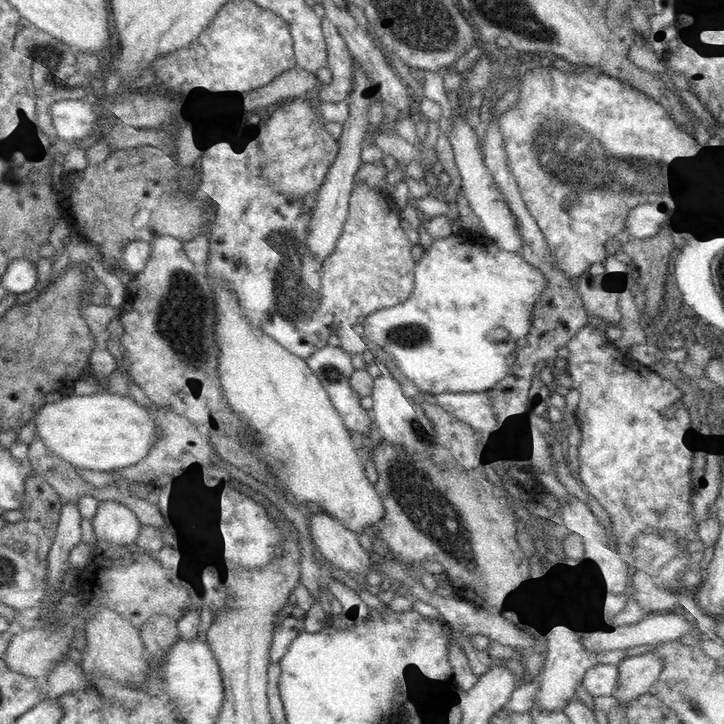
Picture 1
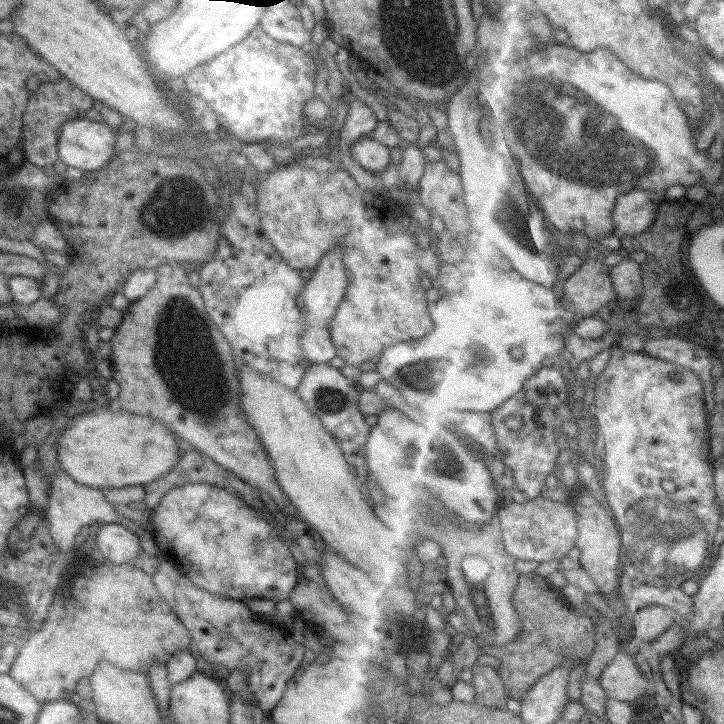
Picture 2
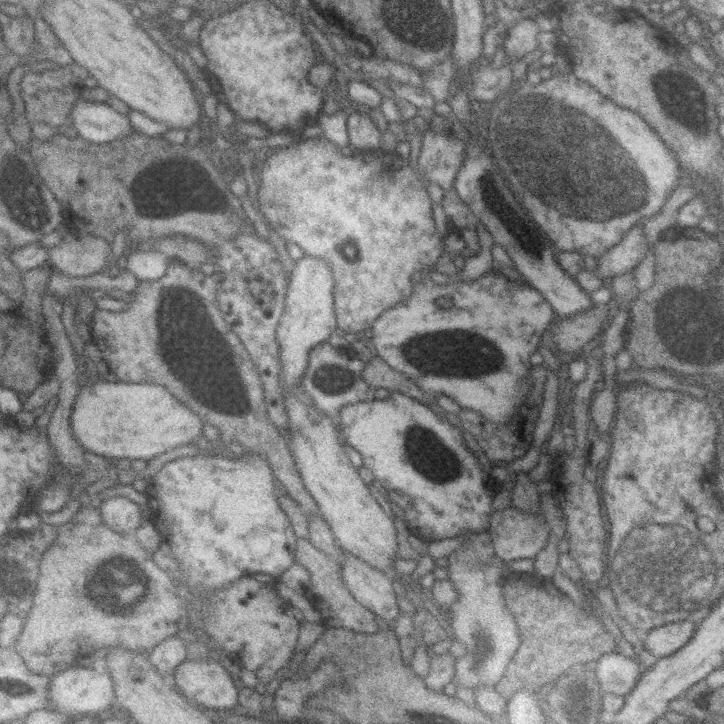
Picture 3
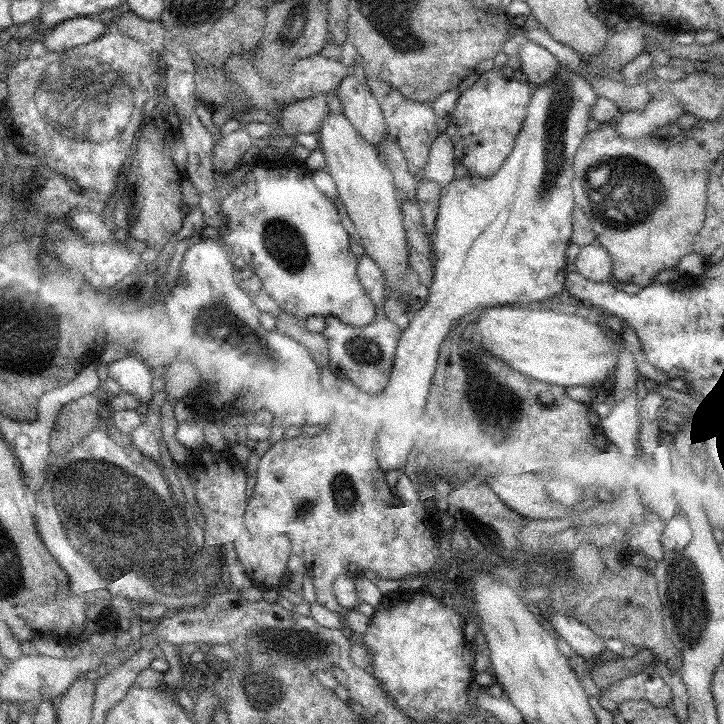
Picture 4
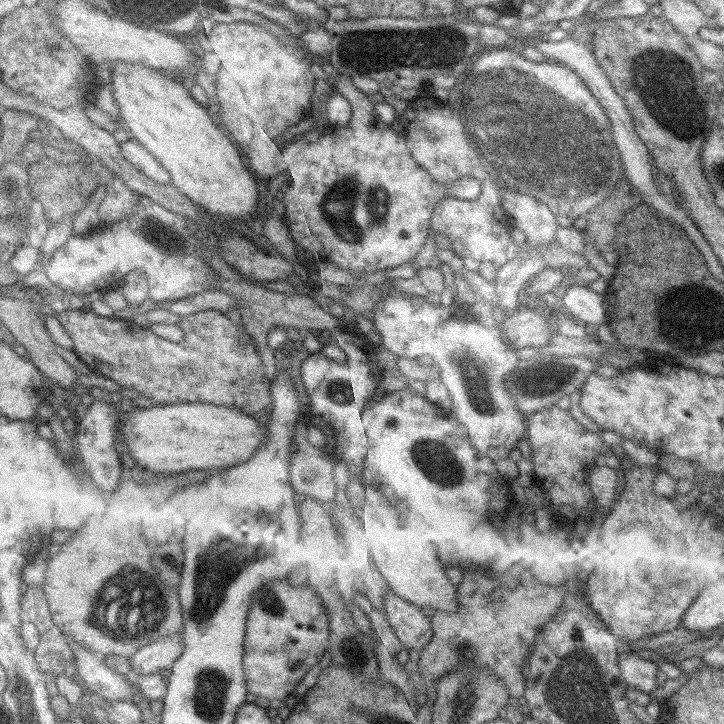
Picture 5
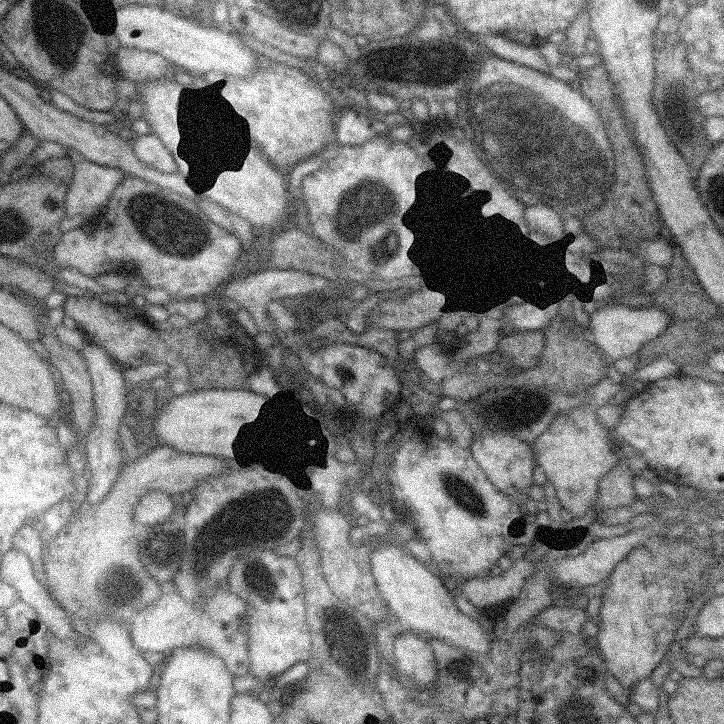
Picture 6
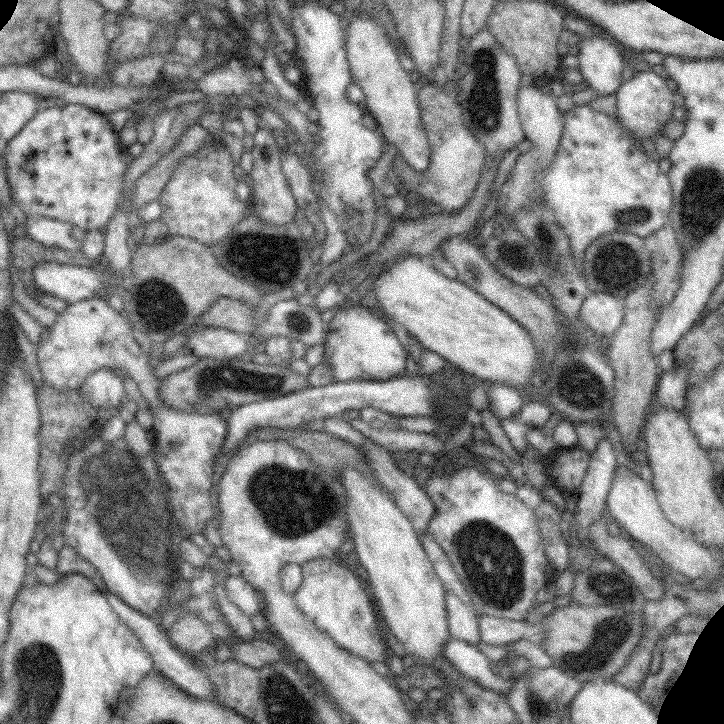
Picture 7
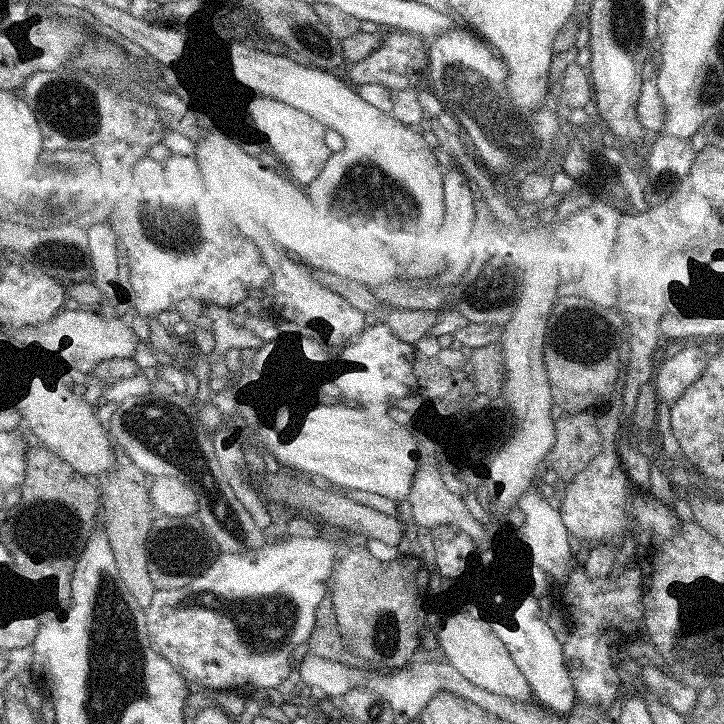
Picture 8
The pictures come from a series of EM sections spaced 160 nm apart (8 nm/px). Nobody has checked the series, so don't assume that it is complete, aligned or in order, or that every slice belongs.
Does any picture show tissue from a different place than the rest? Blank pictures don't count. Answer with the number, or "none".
none

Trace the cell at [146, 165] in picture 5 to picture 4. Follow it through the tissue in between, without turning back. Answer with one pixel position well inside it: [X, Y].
[584, 643]

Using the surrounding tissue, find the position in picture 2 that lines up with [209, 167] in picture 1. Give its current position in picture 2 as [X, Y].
[223, 204]

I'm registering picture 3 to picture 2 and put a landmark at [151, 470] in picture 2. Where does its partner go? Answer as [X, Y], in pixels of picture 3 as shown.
[147, 442]

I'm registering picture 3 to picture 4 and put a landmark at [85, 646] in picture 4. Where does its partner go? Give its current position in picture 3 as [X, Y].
[599, 22]

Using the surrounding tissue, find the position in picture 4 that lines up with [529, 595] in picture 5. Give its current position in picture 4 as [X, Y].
[228, 85]

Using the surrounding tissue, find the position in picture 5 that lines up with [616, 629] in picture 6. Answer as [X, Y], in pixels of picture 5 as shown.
[619, 613]

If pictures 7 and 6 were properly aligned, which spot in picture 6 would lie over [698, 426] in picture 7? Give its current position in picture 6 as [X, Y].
[28, 433]

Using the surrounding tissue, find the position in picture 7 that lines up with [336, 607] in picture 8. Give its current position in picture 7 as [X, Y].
[487, 150]

